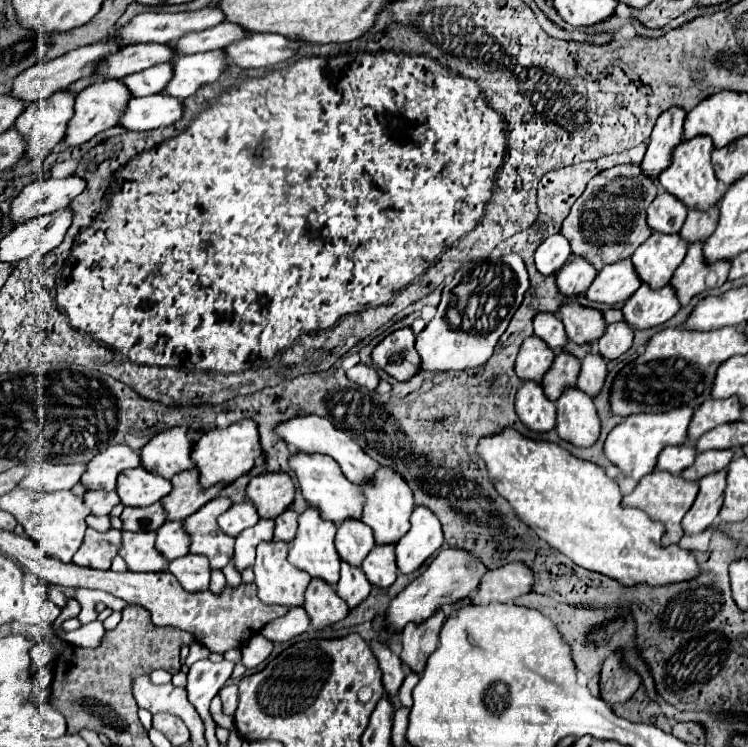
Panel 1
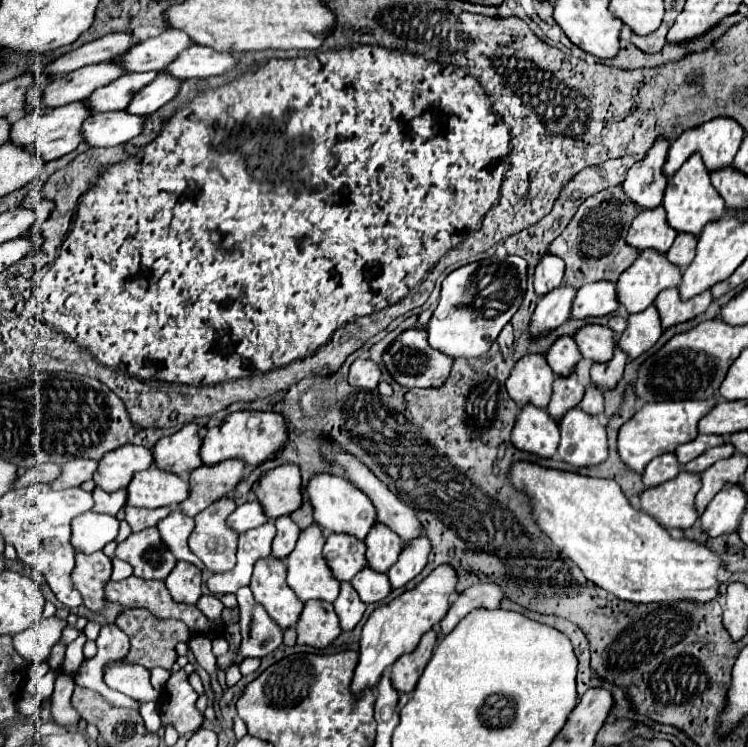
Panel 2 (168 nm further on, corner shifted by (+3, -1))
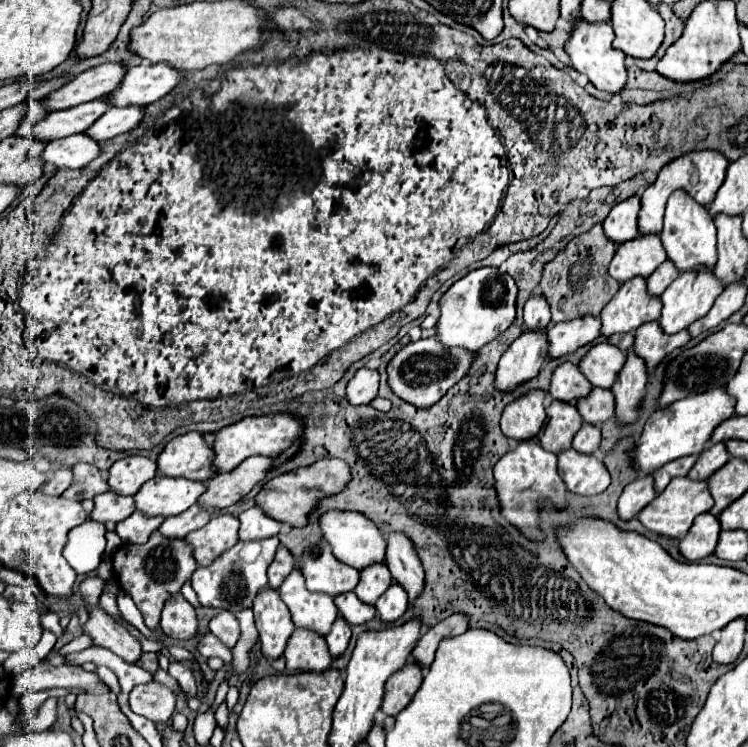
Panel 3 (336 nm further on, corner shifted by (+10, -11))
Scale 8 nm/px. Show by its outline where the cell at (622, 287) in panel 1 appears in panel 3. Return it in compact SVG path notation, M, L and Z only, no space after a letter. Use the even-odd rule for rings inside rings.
M582 315L570 321L560 321L548 329L548 357L562 357L578 347L594 341L600 335L602 321L596 315Z

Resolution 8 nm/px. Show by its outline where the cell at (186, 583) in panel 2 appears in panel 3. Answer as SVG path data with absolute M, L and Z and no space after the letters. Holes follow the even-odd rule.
M176 593L166 601L160 625L162 631L174 639L190 639L196 635L196 613L182 593Z

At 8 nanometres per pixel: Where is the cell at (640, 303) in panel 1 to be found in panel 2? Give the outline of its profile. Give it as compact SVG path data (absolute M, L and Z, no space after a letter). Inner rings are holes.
M655 305L647 307L643 313L635 313L627 317L627 329L619 339L619 347L627 353L627 359L633 361L639 355L647 353L661 337L661 321L659 313L655 313Z

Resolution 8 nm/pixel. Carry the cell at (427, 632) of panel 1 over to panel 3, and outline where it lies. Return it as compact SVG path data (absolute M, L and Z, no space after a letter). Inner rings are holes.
M416 661L406 663L400 671L396 671L388 679L384 701L382 701L382 711L386 715L396 717L412 701L420 683L422 683L422 667Z

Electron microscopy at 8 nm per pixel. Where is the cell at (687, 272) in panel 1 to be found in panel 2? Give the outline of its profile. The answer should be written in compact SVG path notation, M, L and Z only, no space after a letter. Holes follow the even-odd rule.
M667 289L663 293L659 293L659 297L655 299L655 307L661 319L661 329L669 329L677 323L685 323L695 319L697 315L705 313L707 307L711 303L711 293L705 291L689 301L681 301L679 299L679 291L677 289Z

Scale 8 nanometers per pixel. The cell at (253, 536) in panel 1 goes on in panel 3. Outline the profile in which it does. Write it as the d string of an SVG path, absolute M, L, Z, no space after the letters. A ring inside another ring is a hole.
M278 537L258 539L258 541L238 541L232 549L228 549L212 567L198 567L192 575L192 587L198 595L200 605L204 607L216 607L226 611L240 611L244 607L252 607L252 599L260 587L268 585L266 569L274 559L274 553L278 549Z

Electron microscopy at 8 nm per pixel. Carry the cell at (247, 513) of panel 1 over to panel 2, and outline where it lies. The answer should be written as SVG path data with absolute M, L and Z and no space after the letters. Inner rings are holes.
M249 501L249 503L237 507L237 509L231 513L229 519L227 519L227 523L229 523L237 533L243 533L243 531L249 531L249 529L255 529L255 527L263 525L267 519L269 519L269 517L265 515L261 503L259 503L259 501Z

